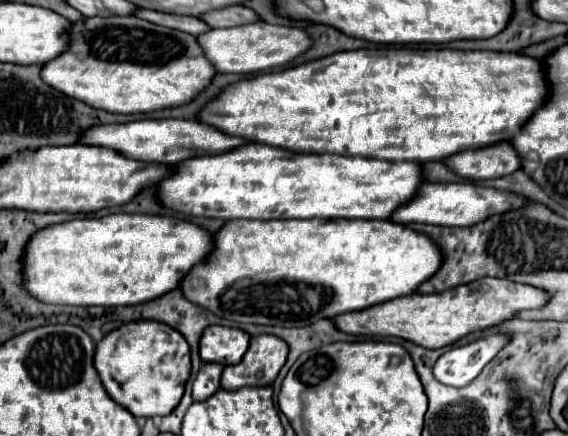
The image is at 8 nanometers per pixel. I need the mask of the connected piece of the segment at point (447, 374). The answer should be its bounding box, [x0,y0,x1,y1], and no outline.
[433,333,511,387]

